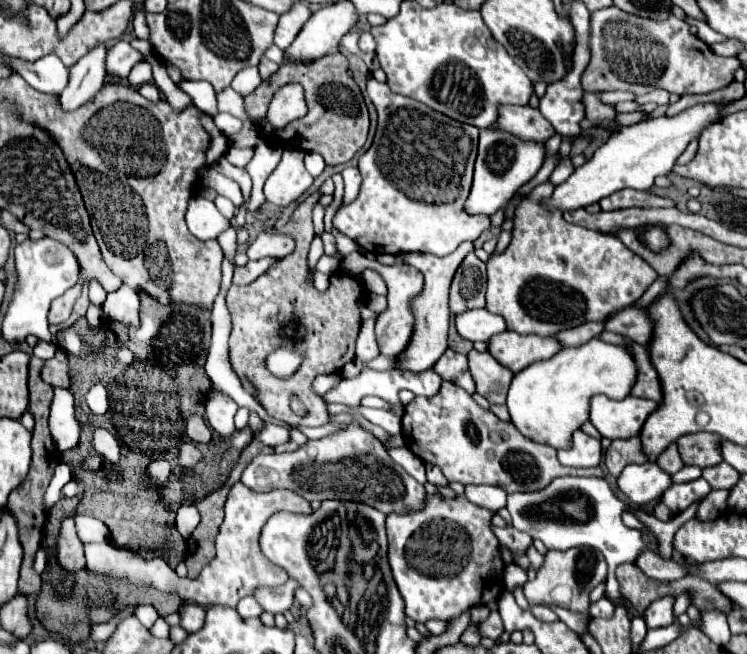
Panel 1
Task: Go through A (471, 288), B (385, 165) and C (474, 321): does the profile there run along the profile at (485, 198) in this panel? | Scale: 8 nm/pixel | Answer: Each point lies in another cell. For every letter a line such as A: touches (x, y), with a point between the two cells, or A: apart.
A: apart
B: touches (472, 181)
C: apart

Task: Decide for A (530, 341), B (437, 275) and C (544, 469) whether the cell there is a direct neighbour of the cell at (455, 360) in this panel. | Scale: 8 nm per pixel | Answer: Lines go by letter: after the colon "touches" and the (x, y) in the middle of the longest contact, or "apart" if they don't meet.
A: apart
B: touches (439, 358)
C: touches (458, 386)

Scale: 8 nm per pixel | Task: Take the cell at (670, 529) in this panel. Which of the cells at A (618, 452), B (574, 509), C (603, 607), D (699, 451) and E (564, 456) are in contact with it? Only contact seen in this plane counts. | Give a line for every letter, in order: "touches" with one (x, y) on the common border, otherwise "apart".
A: apart
B: touches (658, 544)
C: apart
D: apart
E: apart

